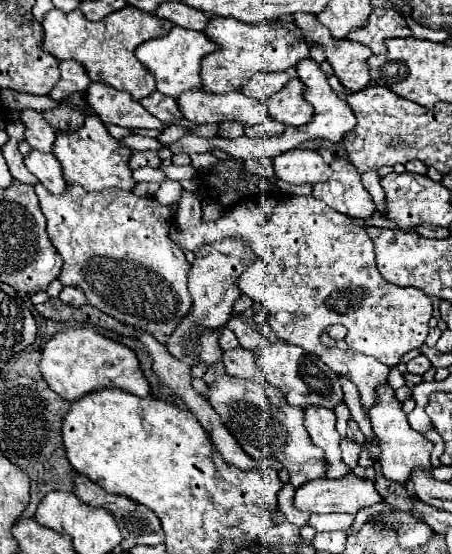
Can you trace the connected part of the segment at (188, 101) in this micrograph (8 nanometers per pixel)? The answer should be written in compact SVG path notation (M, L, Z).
M191 90L183 92L177 98L177 104L183 118L195 124L235 120L243 126L255 126L271 118L263 104L245 98L239 90L229 94L205 94L201 90Z

